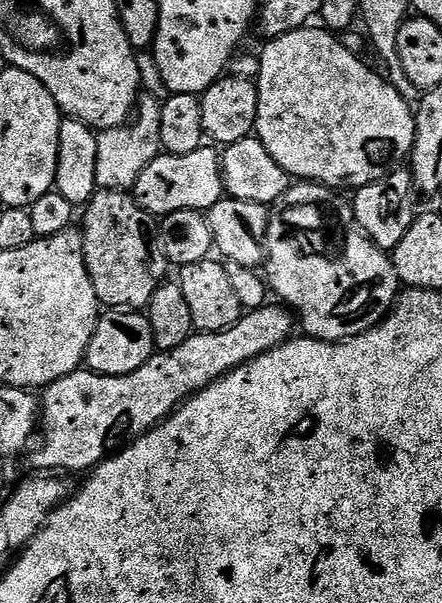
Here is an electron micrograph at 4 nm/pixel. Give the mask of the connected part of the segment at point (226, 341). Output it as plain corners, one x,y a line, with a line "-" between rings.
267,306
265,308
255,308
249,314
243,315
241,320
236,322
236,326
232,326
223,332
200,332
195,331
191,334
185,342
180,346
176,346
167,352
155,351
154,355
150,357
148,362
144,362
144,366
140,366
140,370
132,370
132,374
124,374
123,376
101,376
99,372
92,372
89,370
79,370
68,374
64,378
60,378
56,382
47,384
40,396
40,436
42,432
43,444
35,450
31,451
30,464
42,474
66,474
62,472
82,472
81,474
89,473
91,470
98,467
107,456
119,451
123,447
124,441
133,442
138,437
143,436
144,433
150,432
157,424
161,424
166,417
171,416
181,404
185,404
195,392
203,392
209,384
216,383
222,376
228,375
232,370
236,370
242,364
249,364
250,361
255,360
257,356
262,356
265,352
271,352
272,349
280,347
291,339
296,332
296,320
292,315
291,309
286,306
278,306
282,308
273,308

